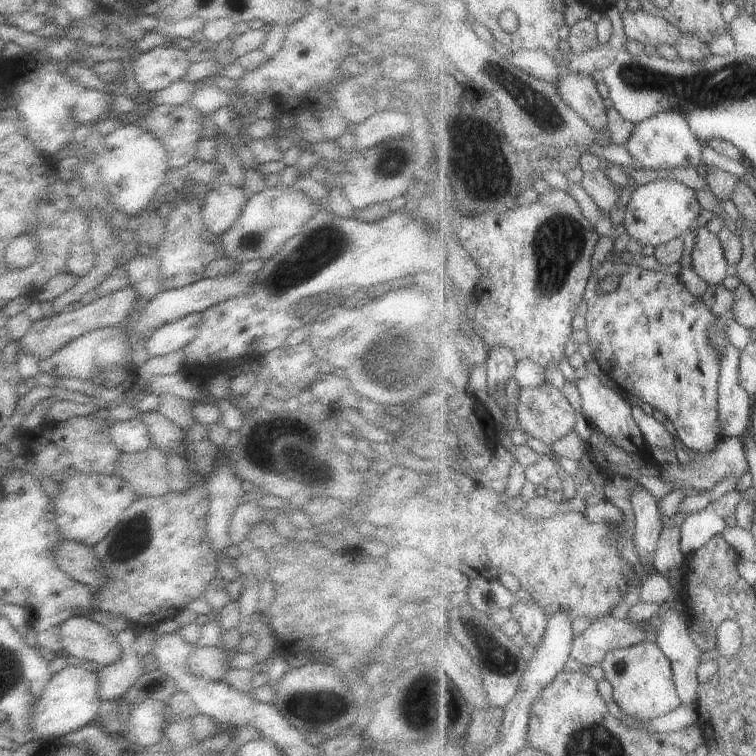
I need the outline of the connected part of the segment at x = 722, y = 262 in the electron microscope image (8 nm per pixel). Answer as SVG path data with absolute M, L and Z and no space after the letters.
M706 226L696 228L695 248L691 256L693 270L710 286L722 284L732 267L727 261L726 251L718 236Z

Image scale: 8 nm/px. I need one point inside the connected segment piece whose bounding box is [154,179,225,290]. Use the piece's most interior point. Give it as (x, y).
(185, 249)

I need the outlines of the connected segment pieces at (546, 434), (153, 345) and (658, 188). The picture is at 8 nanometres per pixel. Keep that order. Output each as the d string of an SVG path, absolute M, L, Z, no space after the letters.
M545 383L537 388L521 389L516 402L516 411L519 429L522 429L531 438L542 441L545 445L552 446L575 428L575 412L571 402L565 398L562 390L551 384Z
M193 312L183 320L161 326L145 341L147 357L153 358L181 350L191 342L199 324L201 324L201 312Z
M656 179L643 186L636 187L626 206L623 228L629 237L639 241L643 246L652 245L654 248L666 244L675 238L682 237L687 230L696 225L701 216L701 206L697 193L677 180Z

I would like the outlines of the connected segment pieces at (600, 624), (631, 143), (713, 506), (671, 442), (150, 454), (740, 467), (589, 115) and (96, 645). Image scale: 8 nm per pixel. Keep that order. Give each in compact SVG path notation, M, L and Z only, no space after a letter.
M655 613L648 621L639 623L628 618L618 620L610 615L595 619L587 630L575 636L570 658L579 660L586 667L599 665L611 650L645 641L647 628L658 631L659 624L661 620Z
M663 112L663 114L637 124L625 148L629 156L639 162L643 168L656 171L657 169L671 168L673 170L688 166L697 168L701 162L701 151L704 146L705 144L691 131L682 113Z
M731 490L719 500L711 502L705 510L687 517L681 526L680 550L683 555L692 554L703 544L707 544L715 534L722 534L727 528L725 518L730 514L735 514L737 504L745 496L746 494L739 490Z
M633 407L632 418L643 434L644 441L650 448L664 449L675 452L676 438L669 425L661 424L643 408Z
M155 446L143 452L125 453L117 461L116 473L121 476L137 497L159 497L170 492L166 456Z
M724 436L714 451L697 452L692 457L692 461L686 464L661 464L659 479L665 482L684 484L685 487L695 487L705 492L712 490L725 478L731 478L731 476L739 476L740 478L745 472L750 472L750 465L746 458L744 442L738 437Z
M564 71L556 86L561 98L581 119L599 132L609 132L607 106L597 90L597 82L591 76Z
M72 617L59 624L62 648L79 660L107 667L121 657L116 633L87 617Z

